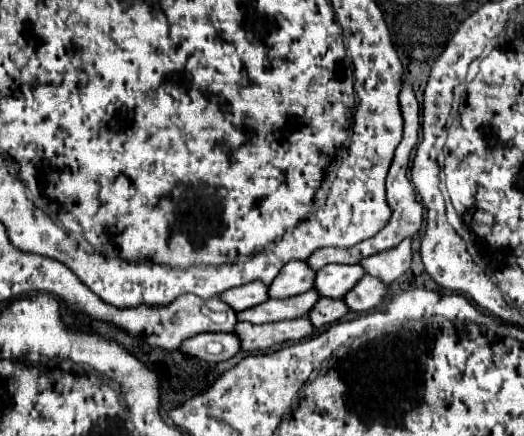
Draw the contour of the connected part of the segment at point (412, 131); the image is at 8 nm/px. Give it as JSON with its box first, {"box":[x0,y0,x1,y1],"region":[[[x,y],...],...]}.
{"box":[306,83,423,271],"region":[[[404,83],[402,85],[402,91],[400,91],[400,107],[402,107],[402,115],[404,115],[404,137],[402,137],[402,141],[400,141],[400,145],[396,147],[396,153],[394,153],[394,161],[392,161],[392,167],[390,167],[390,171],[388,171],[388,179],[386,179],[386,201],[388,201],[388,207],[392,209],[392,217],[390,217],[390,221],[386,223],[386,227],[378,233],[378,235],[374,235],[374,237],[370,237],[370,239],[366,239],[366,241],[362,241],[362,243],[358,243],[358,245],[354,245],[354,247],[348,247],[348,249],[338,249],[338,247],[324,247],[324,249],[320,249],[320,251],[314,251],[312,253],[312,259],[306,259],[308,261],[308,267],[312,267],[314,271],[316,269],[322,269],[324,265],[328,265],[328,263],[360,263],[364,257],[370,257],[370,255],[376,255],[376,253],[380,253],[380,251],[386,251],[386,249],[392,249],[392,247],[396,247],[400,241],[404,241],[404,239],[408,239],[408,237],[414,237],[418,231],[420,231],[420,225],[422,225],[422,216],[423,216],[423,206],[417,200],[416,193],[412,185],[410,185],[410,181],[408,181],[408,161],[410,161],[410,153],[412,153],[412,149],[416,147],[416,143],[418,143],[418,131],[420,131],[420,117],[418,117],[418,101],[416,101],[416,95],[414,95],[414,89],[412,89],[412,85],[408,85],[408,83]]]}

